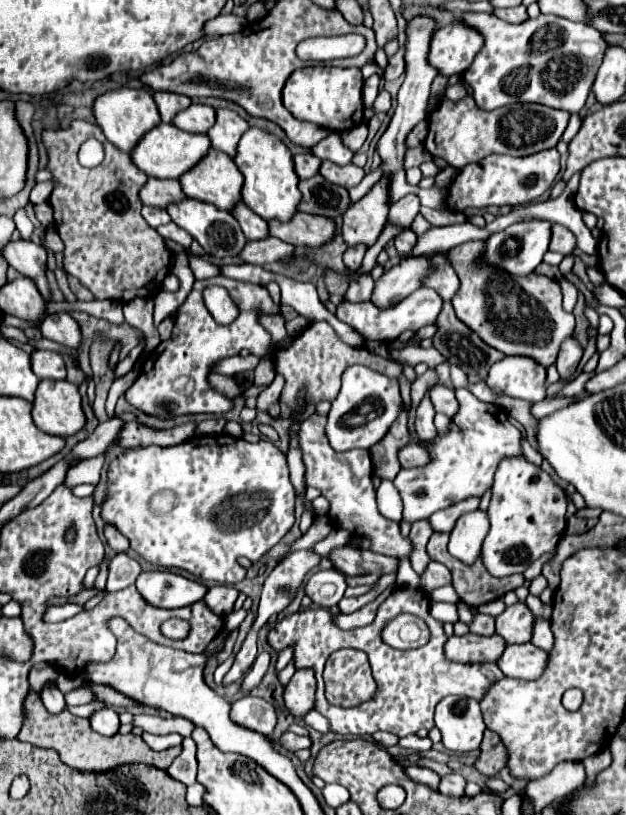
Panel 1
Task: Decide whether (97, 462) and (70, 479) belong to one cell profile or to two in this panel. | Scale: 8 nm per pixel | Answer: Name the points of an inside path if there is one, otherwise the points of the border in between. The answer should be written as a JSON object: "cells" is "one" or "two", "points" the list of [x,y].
{"cells":"one","points":[[84,473]]}

